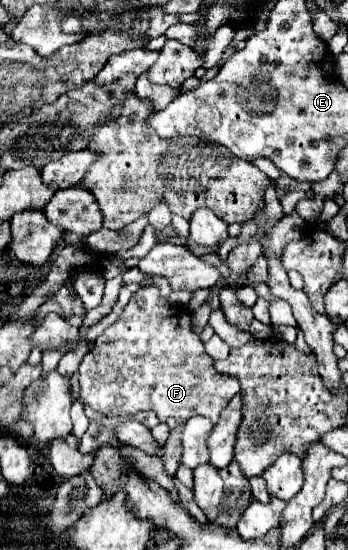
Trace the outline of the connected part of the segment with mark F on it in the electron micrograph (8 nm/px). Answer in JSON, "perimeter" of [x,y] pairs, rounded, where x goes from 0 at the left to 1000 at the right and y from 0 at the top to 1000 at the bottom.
{"perimeter":[[[405,520],[359,556],[348,578],[279,615],[267,636],[227,665],[227,698],[227,724],[296,753],[388,753],[405,745],[434,745],[463,767],[480,760],[549,760],[578,753],[612,771],[629,764],[629,753],[658,727],[693,709],[681,687],[618,673],[618,655],[589,640],[578,611],[555,604],[549,567],[526,556],[486,553],[480,542],[457,538],[445,520]]]}

